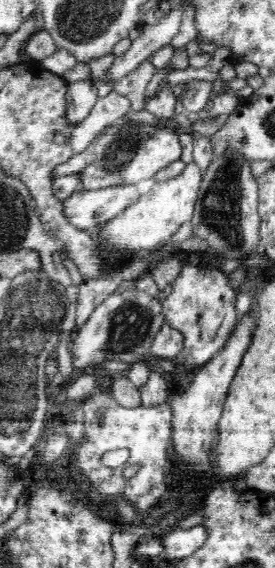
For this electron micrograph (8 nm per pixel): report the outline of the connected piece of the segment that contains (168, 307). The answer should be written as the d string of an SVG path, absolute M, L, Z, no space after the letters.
M184 264L180 276L172 284L172 292L162 303L166 323L176 328L184 337L184 350L170 362L161 364L172 370L173 367L192 370L206 364L227 344L228 338L238 321L236 310L237 292L228 284L229 276L217 266Z

